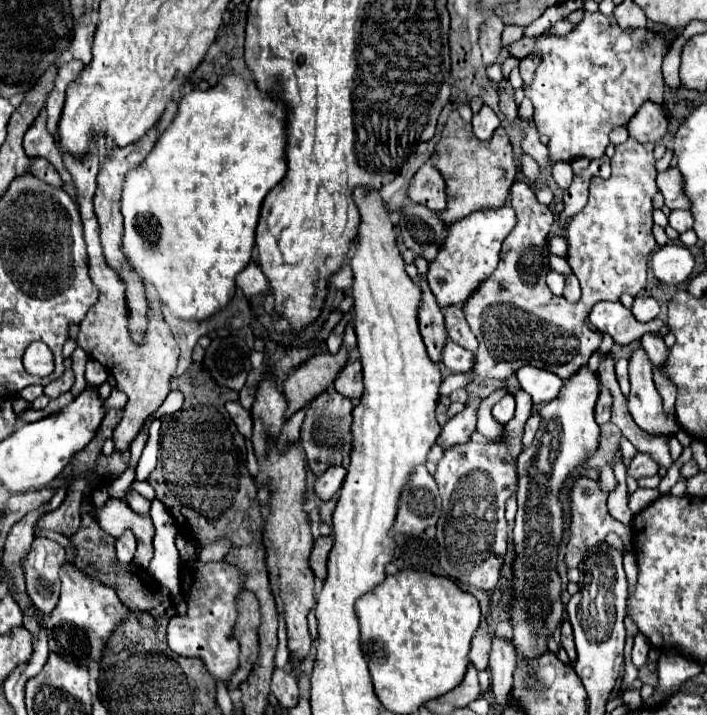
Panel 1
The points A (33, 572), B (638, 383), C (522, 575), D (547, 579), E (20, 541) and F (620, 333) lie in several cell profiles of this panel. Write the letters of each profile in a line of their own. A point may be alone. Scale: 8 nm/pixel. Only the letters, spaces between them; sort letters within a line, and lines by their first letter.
A
B
C D
E
F

